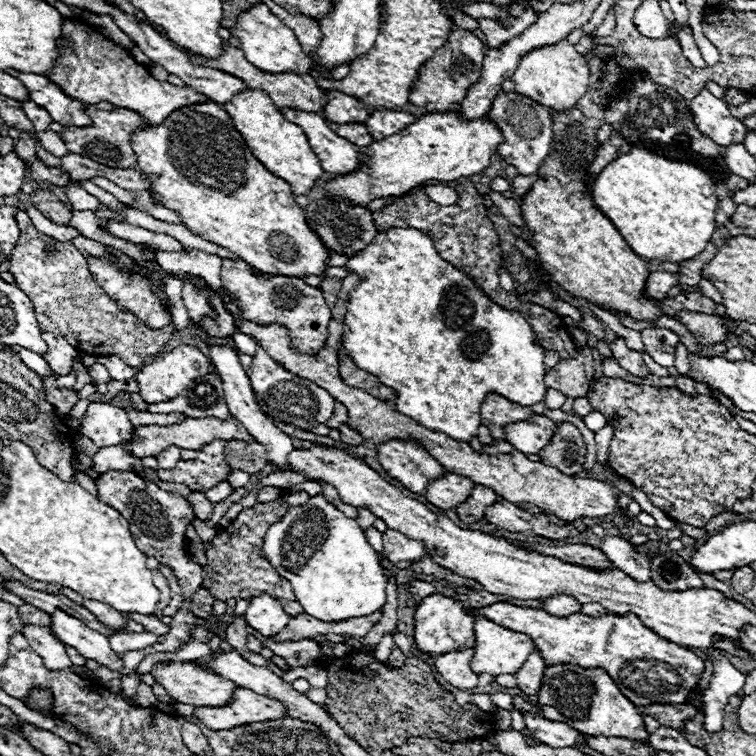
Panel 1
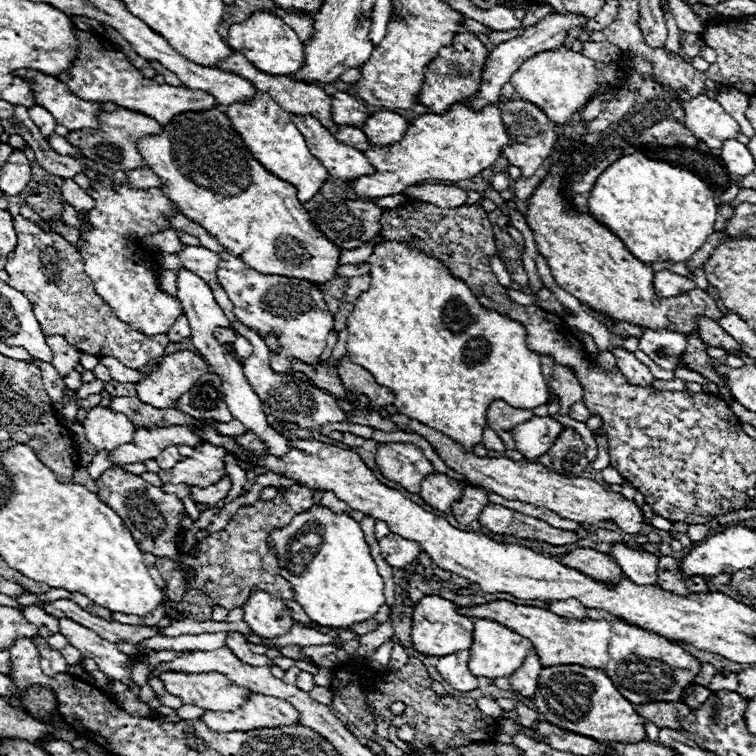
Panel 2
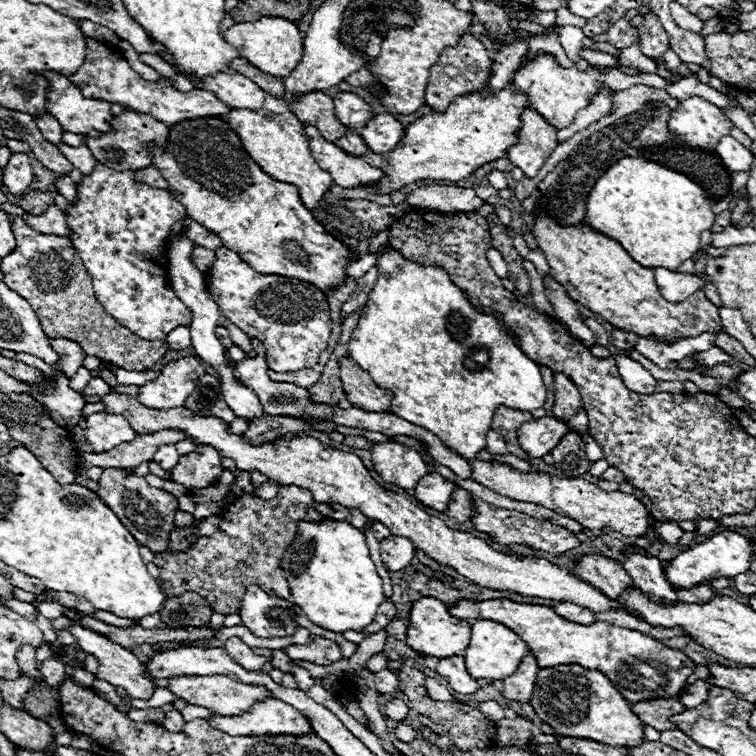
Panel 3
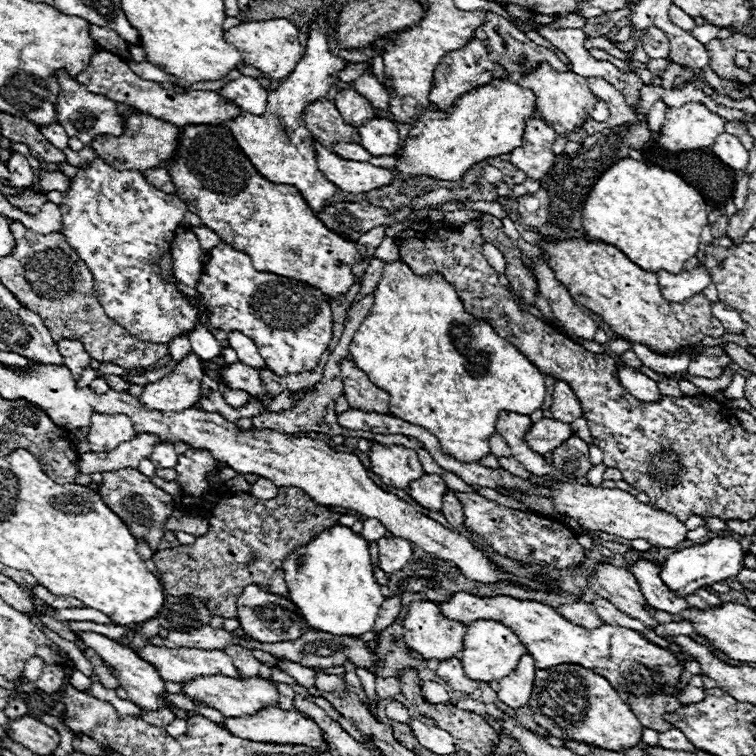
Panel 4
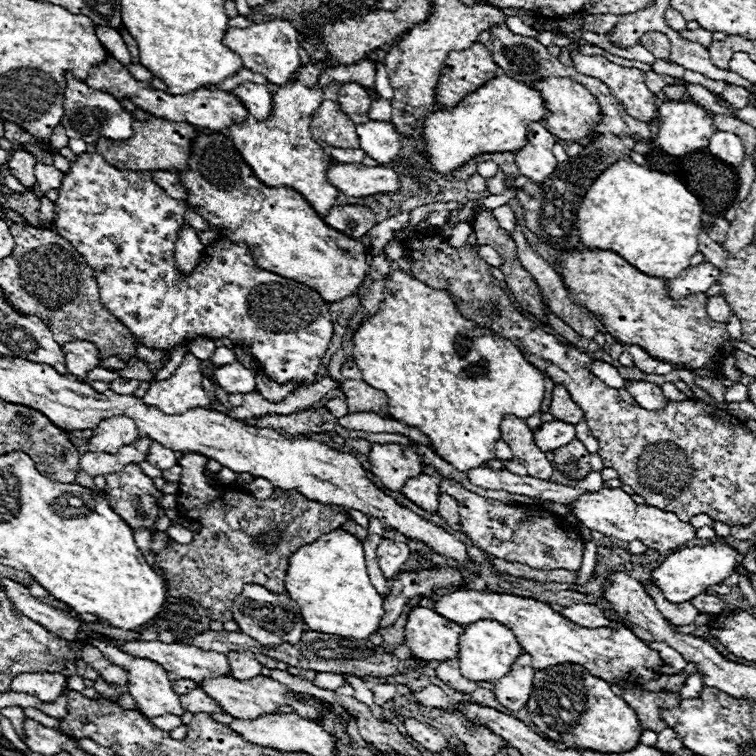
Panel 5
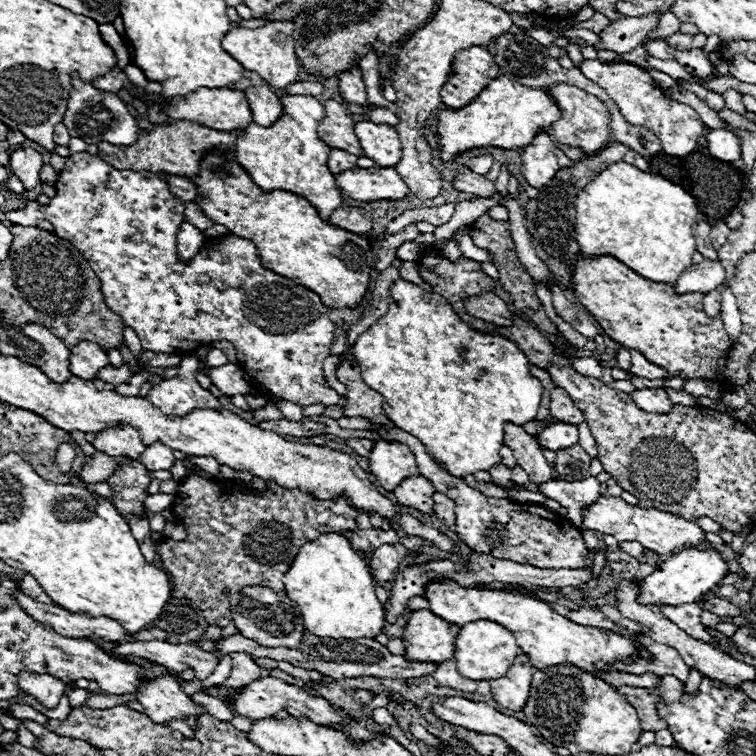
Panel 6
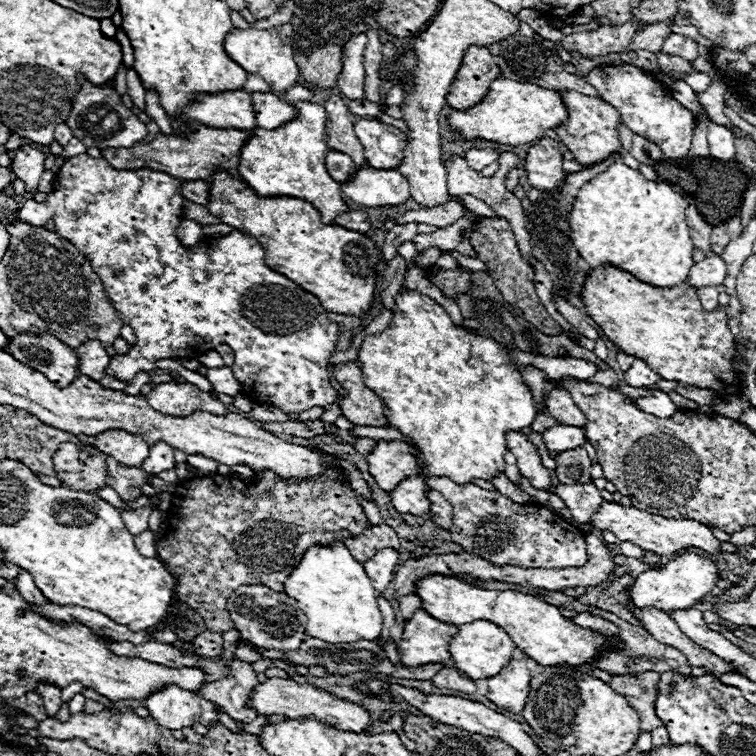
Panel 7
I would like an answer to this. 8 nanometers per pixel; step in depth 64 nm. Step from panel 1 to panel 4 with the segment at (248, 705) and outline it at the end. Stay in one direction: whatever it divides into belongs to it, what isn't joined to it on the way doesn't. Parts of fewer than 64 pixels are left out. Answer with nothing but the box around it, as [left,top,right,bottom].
[224,706,328,750]

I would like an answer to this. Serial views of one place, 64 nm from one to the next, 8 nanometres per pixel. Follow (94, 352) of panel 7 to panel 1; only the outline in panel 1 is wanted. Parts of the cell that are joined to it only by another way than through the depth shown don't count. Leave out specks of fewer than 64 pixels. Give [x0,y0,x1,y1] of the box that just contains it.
[42,332,78,376]

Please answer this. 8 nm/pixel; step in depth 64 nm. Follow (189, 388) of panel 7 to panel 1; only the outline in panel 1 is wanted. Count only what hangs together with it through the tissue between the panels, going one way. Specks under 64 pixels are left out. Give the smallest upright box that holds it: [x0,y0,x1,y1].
[136,344,212,404]

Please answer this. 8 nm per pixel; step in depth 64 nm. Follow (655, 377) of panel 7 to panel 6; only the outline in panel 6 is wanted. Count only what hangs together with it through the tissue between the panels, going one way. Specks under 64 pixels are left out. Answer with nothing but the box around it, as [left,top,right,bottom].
[628,350,666,380]

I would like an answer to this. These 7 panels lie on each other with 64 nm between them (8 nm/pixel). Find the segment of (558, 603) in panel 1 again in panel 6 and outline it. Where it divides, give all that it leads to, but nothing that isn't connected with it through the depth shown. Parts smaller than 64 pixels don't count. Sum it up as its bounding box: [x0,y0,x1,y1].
[550,604,618,632]

